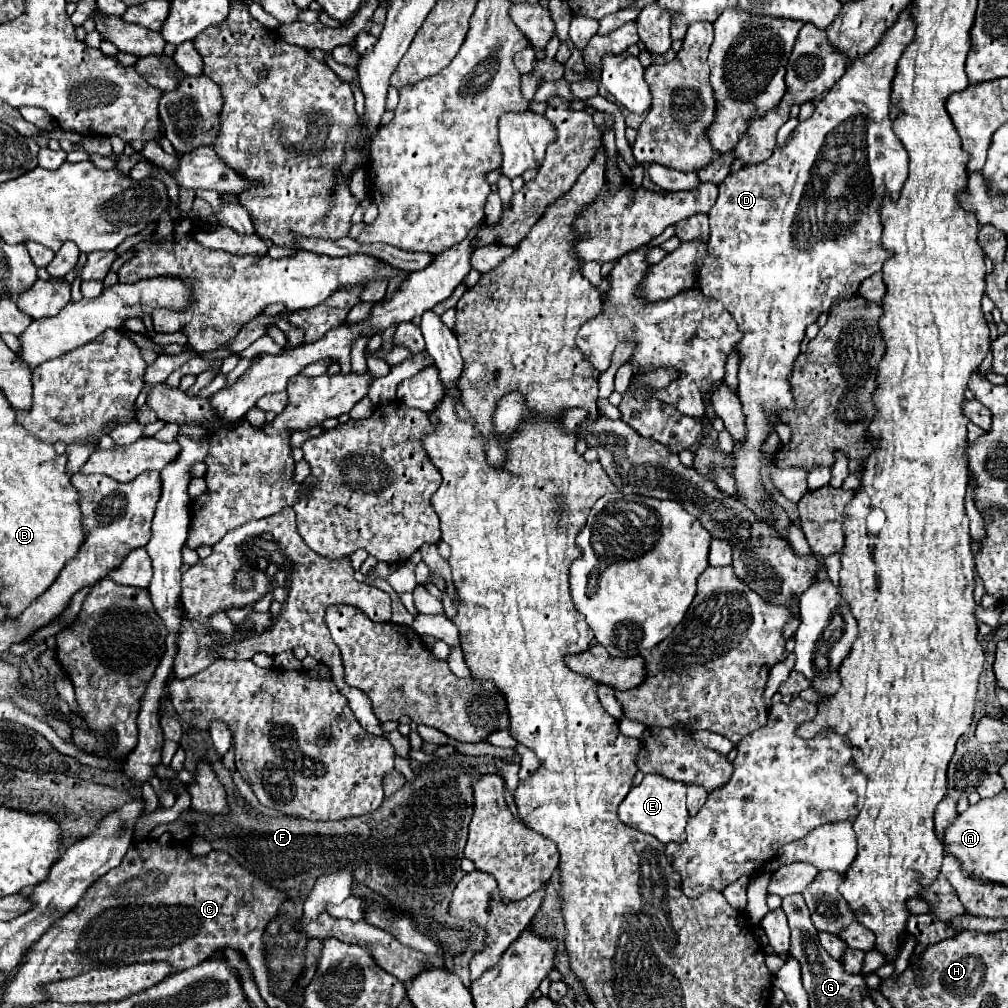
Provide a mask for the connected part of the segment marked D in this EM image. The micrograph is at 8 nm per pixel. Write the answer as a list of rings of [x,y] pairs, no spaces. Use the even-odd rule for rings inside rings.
[[[912,5],[902,9],[898,21],[882,35],[882,41],[872,53],[866,53],[848,65],[842,79],[838,79],[838,83],[818,101],[814,113],[806,121],[798,123],[786,143],[774,149],[770,159],[744,165],[718,185],[718,201],[712,207],[712,213],[708,213],[710,241],[708,255],[698,271],[698,283],[706,297],[714,297],[726,305],[726,309],[736,317],[738,327],[744,331],[744,337],[738,343],[738,351],[742,353],[738,369],[738,397],[744,405],[742,411],[746,413],[748,437],[746,443],[738,445],[732,453],[736,457],[734,479],[740,491],[738,499],[750,505],[750,509],[782,537],[786,537],[784,533],[790,519],[786,511],[762,489],[758,471],[764,463],[770,463],[770,459],[760,451],[760,447],[774,427],[770,423],[770,415],[778,415],[778,409],[794,409],[788,379],[792,375],[792,365],[800,355],[804,329],[810,323],[816,323],[820,313],[830,313],[834,305],[854,297],[860,283],[880,271],[884,261],[892,257],[892,251],[884,249],[880,243],[880,209],[884,197],[900,197],[902,185],[908,177],[908,153],[892,131],[888,111],[896,63],[914,39],[910,7]]]

